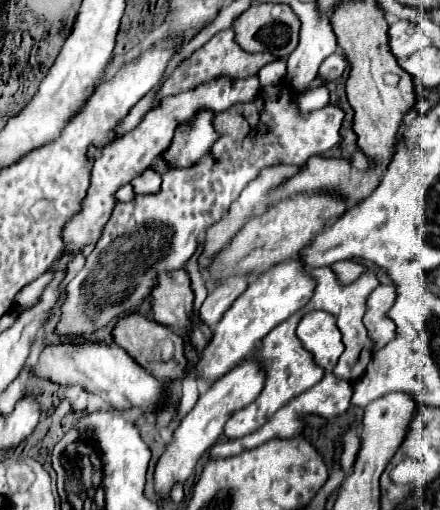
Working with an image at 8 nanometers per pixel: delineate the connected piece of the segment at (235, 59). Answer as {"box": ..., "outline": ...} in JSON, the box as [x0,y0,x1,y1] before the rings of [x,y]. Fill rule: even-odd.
{"box":[154,30,276,104],"outline":[[[222,30],[218,34],[214,34],[202,48],[198,48],[196,52],[192,52],[192,56],[188,56],[186,60],[180,62],[180,66],[172,72],[172,76],[162,84],[162,88],[156,92],[154,96],[154,104],[160,102],[160,98],[166,98],[168,94],[182,94],[188,90],[194,90],[196,86],[202,86],[204,82],[210,82],[212,78],[246,78],[246,74],[256,74],[260,72],[260,66],[274,62],[276,56],[268,54],[268,52],[260,52],[260,54],[248,54],[244,52],[240,46],[236,46],[234,42],[234,32],[232,30]]]}

